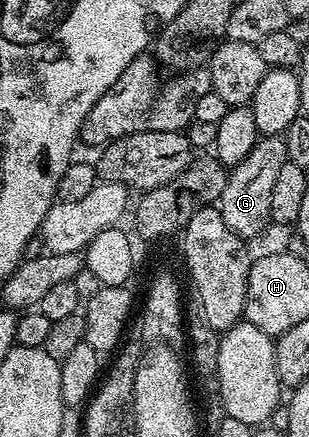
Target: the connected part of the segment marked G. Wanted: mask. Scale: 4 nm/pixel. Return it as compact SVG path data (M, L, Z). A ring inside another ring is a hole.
M282 135L264 136L249 150L249 154L227 173L225 190L222 191L217 207L229 230L241 237L252 238L263 232L271 220L269 202L273 198L273 186L281 174L281 166L287 162L287 151Z

